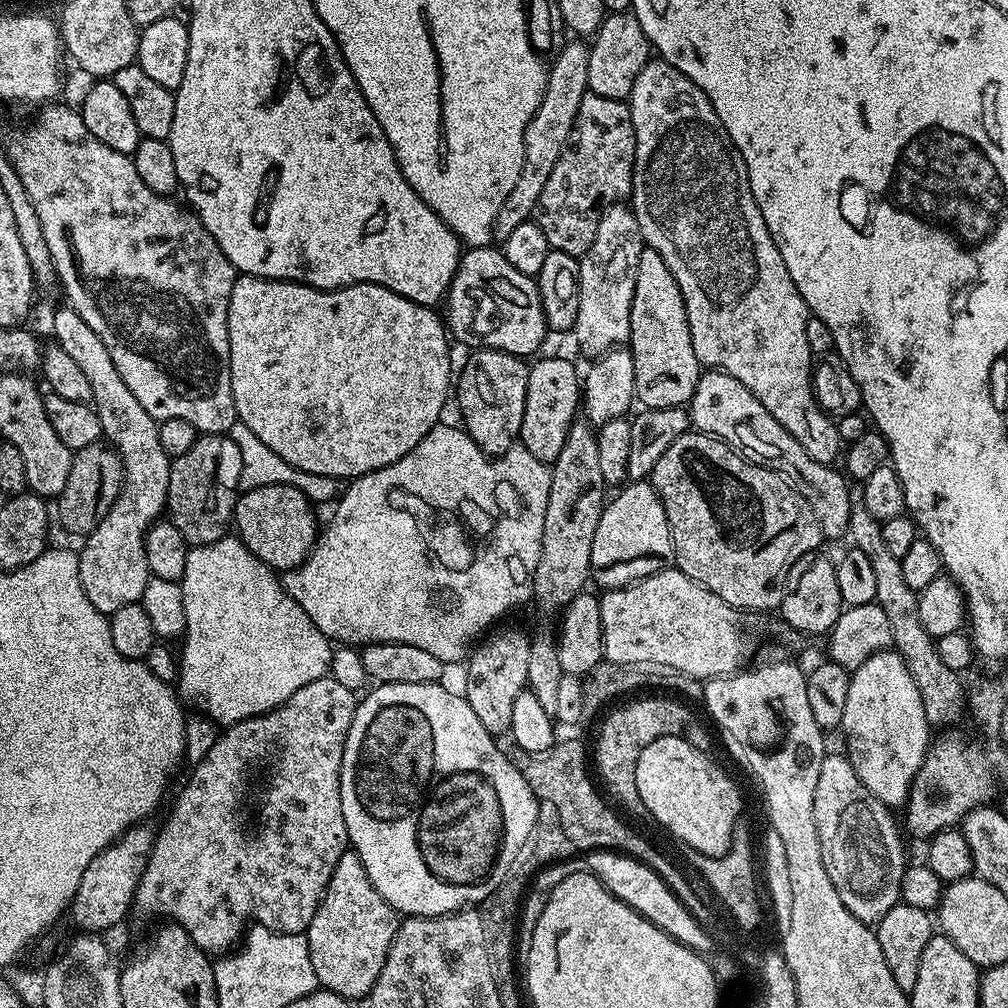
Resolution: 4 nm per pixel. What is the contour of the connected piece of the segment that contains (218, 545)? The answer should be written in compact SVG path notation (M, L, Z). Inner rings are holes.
M225 534L221 540L213 544L189 547L186 554L186 574L182 574L178 583L181 586L182 603L185 607L185 628L182 635L184 649L179 649L178 652L178 695L185 705L193 704L197 713L207 716L216 725L231 726L238 722L239 716L249 716L250 711L278 707L286 703L295 692L302 690L302 686L310 686L310 682L320 680L333 671L333 641L324 636L322 630L318 630L318 626L310 622L310 614L306 614L306 610L302 610L302 606L298 606L298 602L290 598L290 594L286 594L281 577L268 565L263 564L235 535Z

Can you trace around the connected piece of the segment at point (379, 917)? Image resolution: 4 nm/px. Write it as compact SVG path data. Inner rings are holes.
M354 850L344 852L306 933L319 987L349 1002L359 1000L378 982L397 927L396 909L374 890L360 855Z

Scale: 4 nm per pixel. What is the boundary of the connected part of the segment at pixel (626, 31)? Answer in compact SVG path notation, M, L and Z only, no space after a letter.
M610 12L605 15L602 26L595 36L591 37L588 53L588 91L602 98L627 101L628 95L634 90L634 78L642 74L642 70L649 62L650 45L635 12Z

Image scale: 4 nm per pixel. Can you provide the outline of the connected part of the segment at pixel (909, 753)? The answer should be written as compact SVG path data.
M884 649L874 653L862 666L853 669L840 730L841 733L844 732L846 742L844 750L847 758L854 766L862 784L889 809L903 807L908 801L909 786L912 784L914 774L917 773L918 766L922 764L928 752L932 740L930 737L932 727L925 716L921 694L899 652Z

